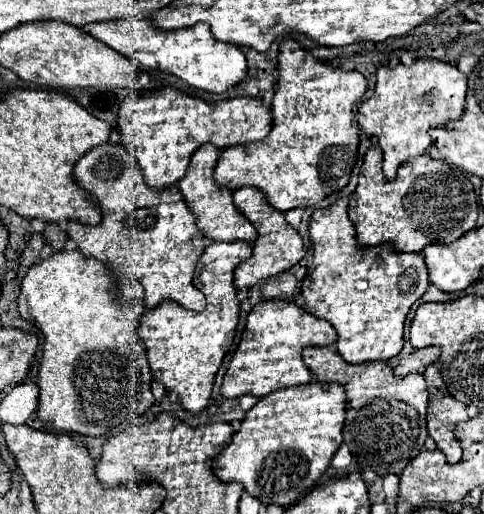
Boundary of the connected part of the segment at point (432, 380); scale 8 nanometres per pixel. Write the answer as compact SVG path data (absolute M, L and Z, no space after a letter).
M430 364L424 372L424 378L430 394L428 434L434 438L436 446L446 454L448 464L456 464L462 458L462 448L454 438L454 428L458 422L468 420L466 406L450 396L438 366Z

